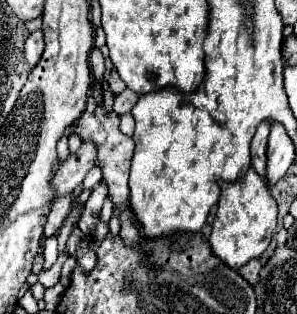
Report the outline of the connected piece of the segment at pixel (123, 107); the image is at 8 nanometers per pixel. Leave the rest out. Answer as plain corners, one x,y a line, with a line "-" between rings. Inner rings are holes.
125,89
123,93
115,95
115,105
113,105
113,111
115,111
119,117
121,117
121,115
125,115
125,113
131,113
133,105
137,103
137,99
139,99
139,95
137,95
135,91

